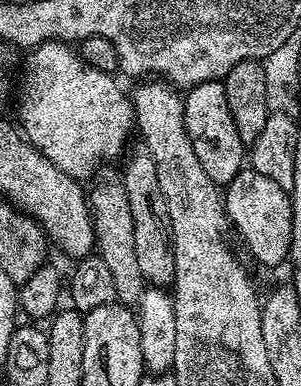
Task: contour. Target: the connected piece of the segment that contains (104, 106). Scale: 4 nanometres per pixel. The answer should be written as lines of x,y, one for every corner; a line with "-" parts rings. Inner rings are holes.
44,41
42,45
28,50
26,57
29,58
26,61
24,58
23,61
25,78
22,81
20,78
19,81
19,89
21,85
19,125
25,140
47,159
51,159
55,167
78,179
91,176
104,161
113,161
117,156
120,158
130,144
129,136
134,136
135,118
130,94
124,93
117,86
118,78
112,73
104,73
88,65
81,60
80,52
72,44
64,41

